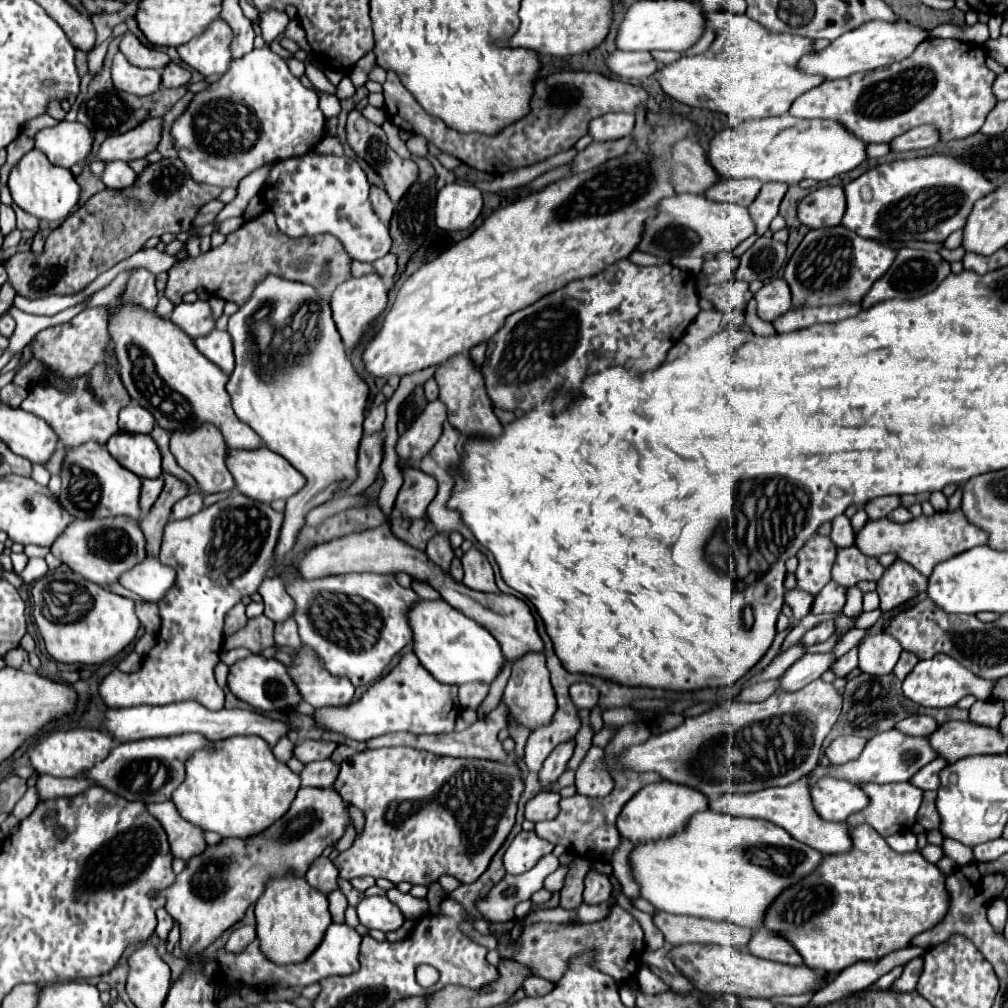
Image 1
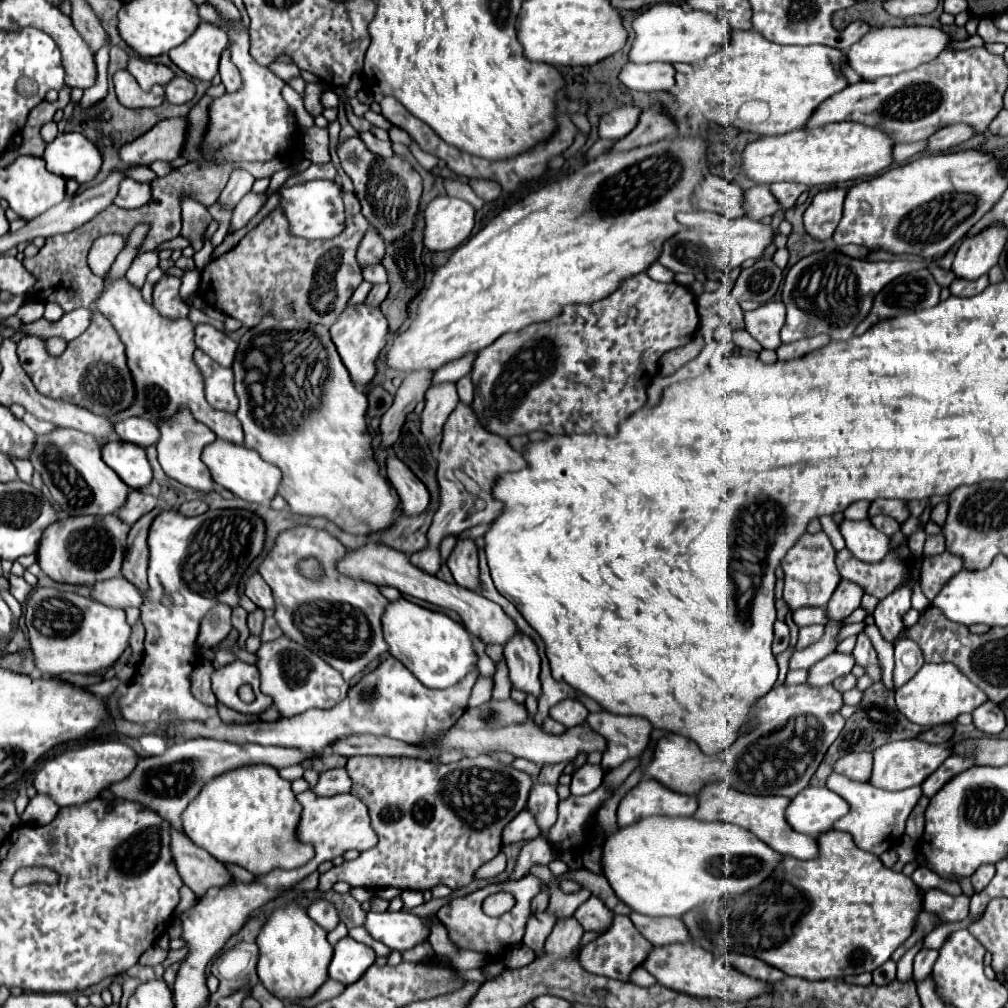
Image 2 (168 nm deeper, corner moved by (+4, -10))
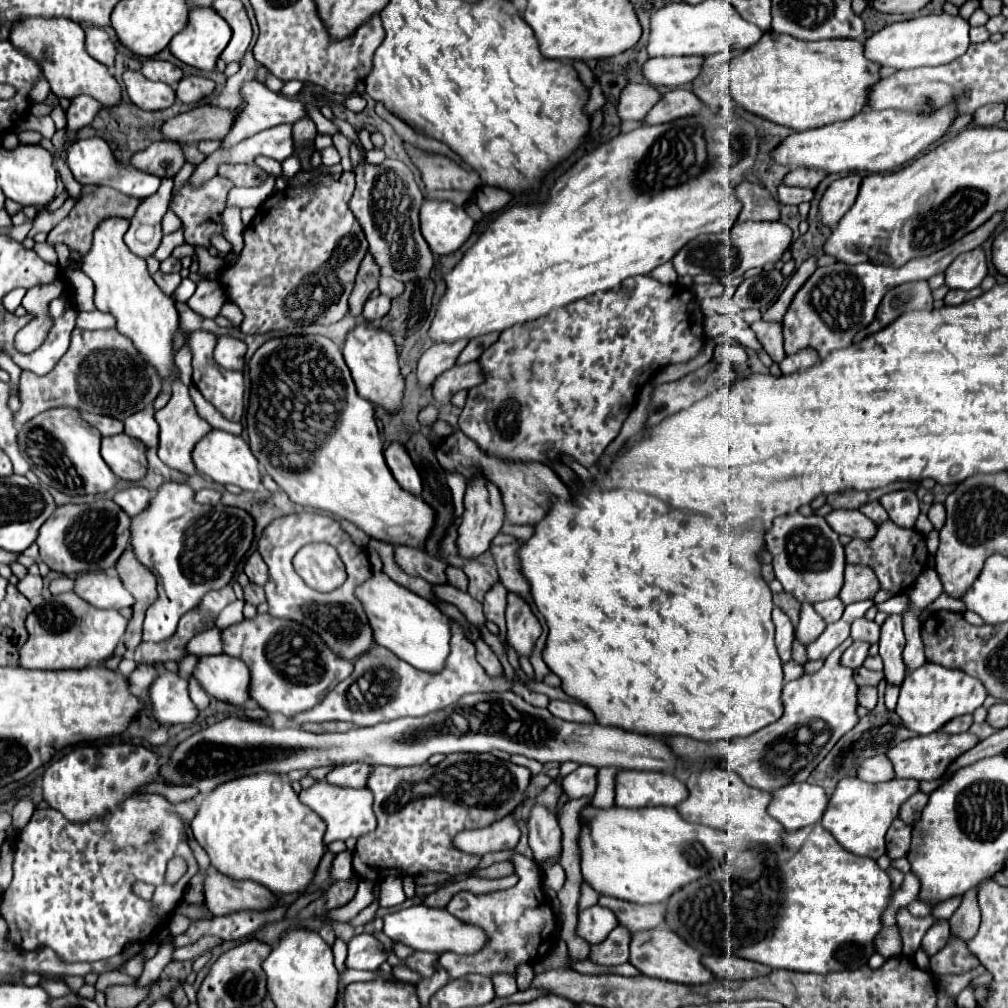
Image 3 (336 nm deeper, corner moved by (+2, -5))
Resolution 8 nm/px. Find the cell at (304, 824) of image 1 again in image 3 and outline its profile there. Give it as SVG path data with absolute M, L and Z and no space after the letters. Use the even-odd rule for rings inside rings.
M326 780L316 782L310 788L304 788L300 792L300 800L312 808L328 826L324 834L324 844L328 846L334 840L348 840L348 838L360 838L362 834L370 834L376 828L376 818L372 812L372 792L368 788L340 788L340 786L330 786Z

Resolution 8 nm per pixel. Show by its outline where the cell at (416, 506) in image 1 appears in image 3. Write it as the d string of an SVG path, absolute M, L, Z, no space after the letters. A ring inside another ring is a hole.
M392 442L390 446L386 446L384 456L386 456L388 468L390 468L390 472L394 474L396 482L398 482L406 492L410 492L410 494L414 494L414 496L420 496L420 494L422 494L420 474L418 474L418 470L416 470L416 466L412 464L410 456L406 454L404 446L398 444L398 442Z

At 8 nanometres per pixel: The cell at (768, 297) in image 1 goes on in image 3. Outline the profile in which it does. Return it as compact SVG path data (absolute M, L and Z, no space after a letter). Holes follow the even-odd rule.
M760 318L750 328L754 330L758 342L762 344L762 348L770 354L774 362L780 362L786 356L782 348L782 322L768 322Z

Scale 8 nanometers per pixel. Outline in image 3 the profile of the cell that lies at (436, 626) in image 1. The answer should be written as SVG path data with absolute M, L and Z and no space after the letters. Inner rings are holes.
M376 572L376 576L358 586L356 594L368 614L376 644L392 650L398 658L426 674L440 674L440 670L446 668L452 638L450 618L442 614L438 606L392 582L384 572Z

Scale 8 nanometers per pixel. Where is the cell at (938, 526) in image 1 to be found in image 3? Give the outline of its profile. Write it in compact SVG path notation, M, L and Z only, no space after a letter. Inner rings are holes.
M832 510L826 516L826 522L834 532L862 540L868 540L878 530L878 526L870 518L866 518L860 510Z

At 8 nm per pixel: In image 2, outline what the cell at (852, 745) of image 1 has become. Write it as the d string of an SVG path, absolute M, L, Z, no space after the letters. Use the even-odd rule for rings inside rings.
M852 753L842 757L836 765L834 771L840 775L846 775L852 781L868 783L870 773L872 773L872 753Z

